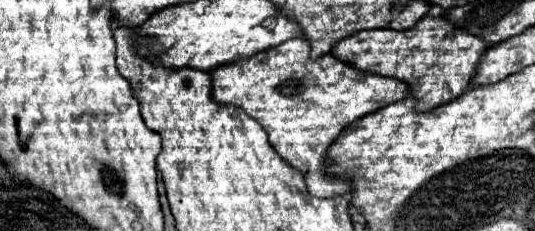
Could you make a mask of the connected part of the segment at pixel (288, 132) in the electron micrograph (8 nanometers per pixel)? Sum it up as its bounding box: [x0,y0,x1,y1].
[210,37,408,197]

